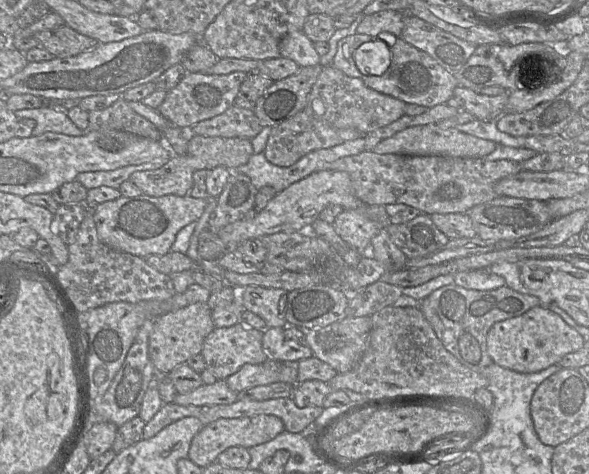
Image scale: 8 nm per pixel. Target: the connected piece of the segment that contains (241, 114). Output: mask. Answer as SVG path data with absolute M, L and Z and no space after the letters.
M232 105L223 113L191 127L193 135L204 137L246 138L251 140L262 129L253 110Z

